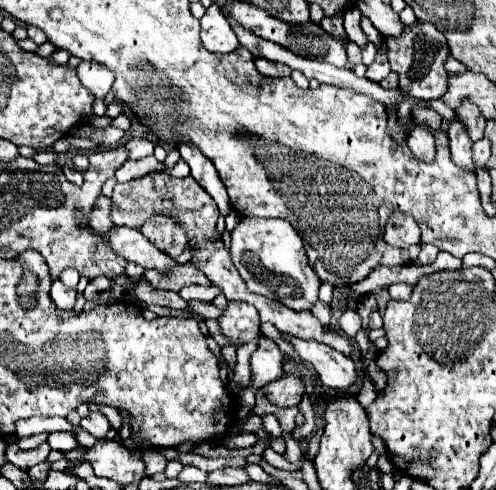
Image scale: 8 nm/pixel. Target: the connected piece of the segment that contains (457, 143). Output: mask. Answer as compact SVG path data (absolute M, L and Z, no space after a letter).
M456 120L450 124L448 128L448 136L450 136L450 150L452 150L452 162L456 162L456 166L466 168L466 170L476 170L476 164L472 160L472 142L464 132L464 126Z

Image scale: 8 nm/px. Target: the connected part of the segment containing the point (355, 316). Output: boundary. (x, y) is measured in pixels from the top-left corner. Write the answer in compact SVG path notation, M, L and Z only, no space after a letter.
M348 308L348 310L342 314L342 318L340 318L340 328L342 328L348 336L354 338L354 336L362 330L362 318L360 318L358 310Z

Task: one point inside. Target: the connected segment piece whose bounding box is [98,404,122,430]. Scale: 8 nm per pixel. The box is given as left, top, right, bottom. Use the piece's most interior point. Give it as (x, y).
(111, 413)

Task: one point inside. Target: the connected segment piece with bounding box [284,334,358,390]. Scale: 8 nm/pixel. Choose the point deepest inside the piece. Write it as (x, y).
(335, 370)

